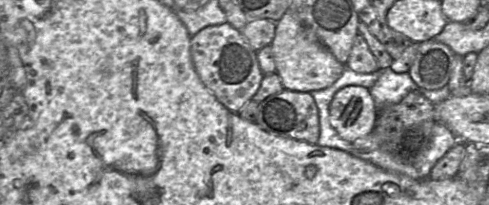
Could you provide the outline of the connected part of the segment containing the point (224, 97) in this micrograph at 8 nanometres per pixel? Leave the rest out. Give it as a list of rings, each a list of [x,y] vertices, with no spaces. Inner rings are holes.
[[[230,23],[210,25],[191,37],[190,52],[195,70],[207,89],[228,110],[238,112],[260,87],[264,73],[254,51],[241,31]]]

